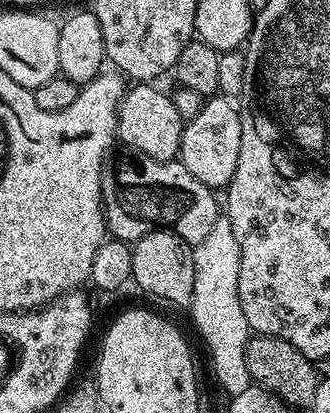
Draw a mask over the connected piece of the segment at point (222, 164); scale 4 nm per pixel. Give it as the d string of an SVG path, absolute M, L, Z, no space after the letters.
M214 95L203 100L202 110L192 120L182 126L182 138L178 148L178 157L182 166L200 183L215 191L225 190L232 175L236 175L236 159L240 159L241 112L235 102L225 95Z

